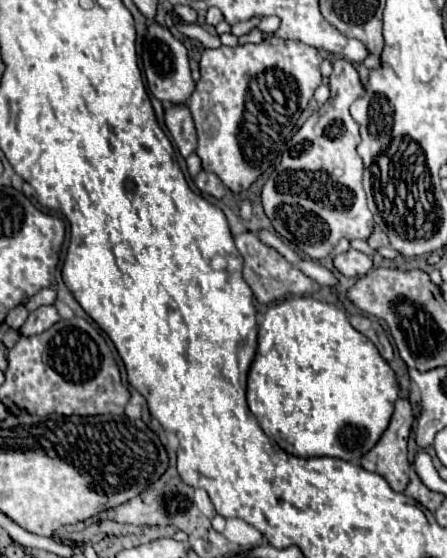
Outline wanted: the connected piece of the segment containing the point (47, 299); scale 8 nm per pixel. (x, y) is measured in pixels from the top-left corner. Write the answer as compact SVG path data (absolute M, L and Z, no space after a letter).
M44 287L44 289L40 289L34 297L30 297L30 301L28 301L28 309L30 311L34 311L34 309L38 309L38 307L42 307L42 305L50 305L50 303L54 303L56 301L56 291L54 289L50 289L50 287Z

